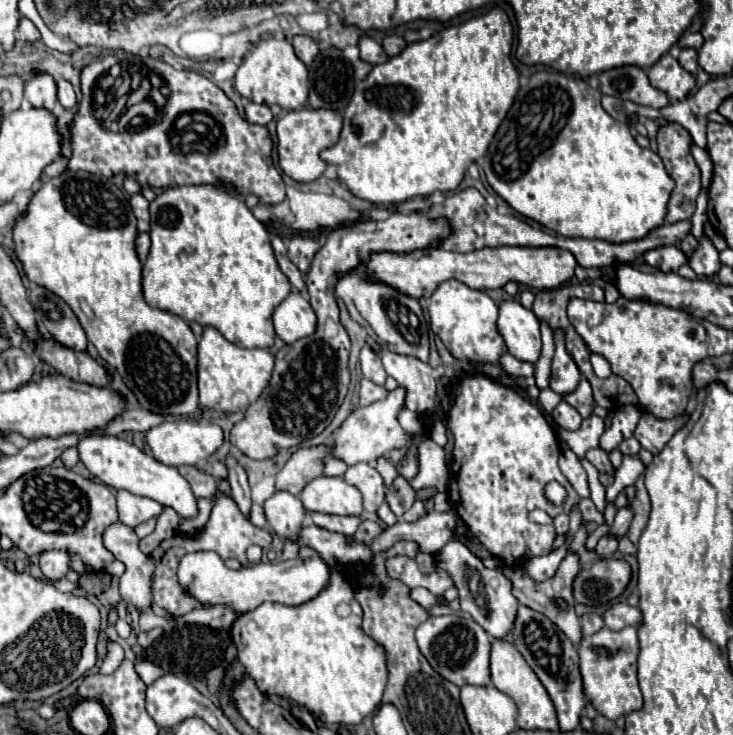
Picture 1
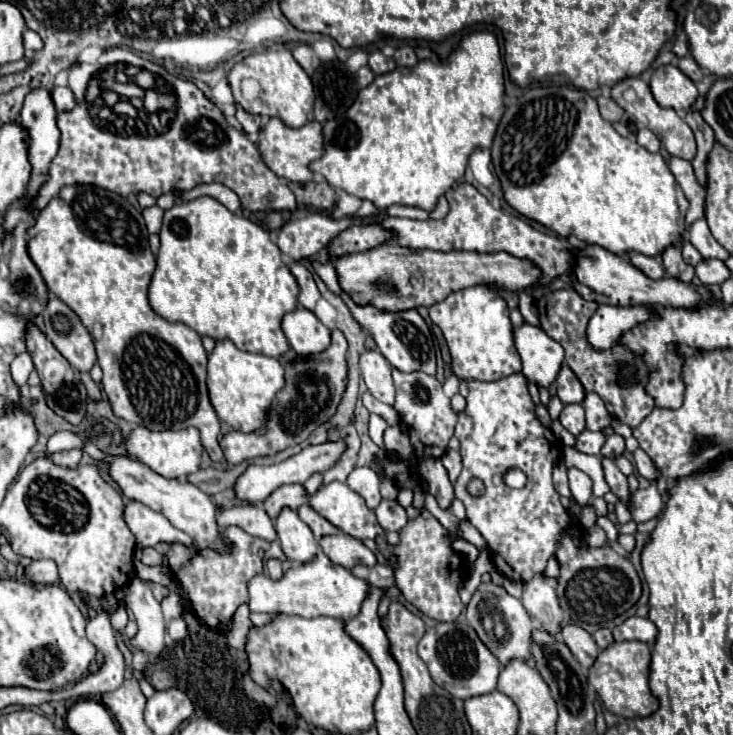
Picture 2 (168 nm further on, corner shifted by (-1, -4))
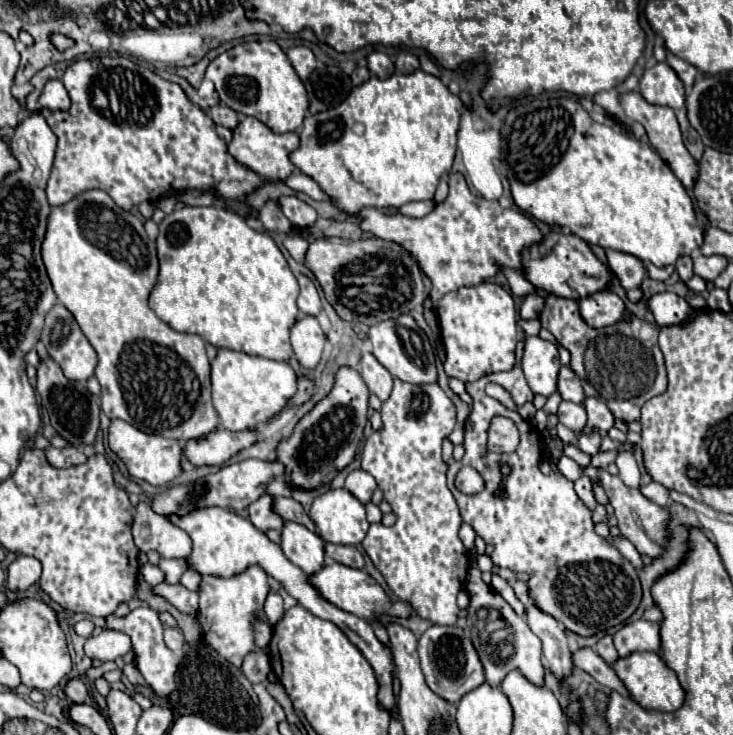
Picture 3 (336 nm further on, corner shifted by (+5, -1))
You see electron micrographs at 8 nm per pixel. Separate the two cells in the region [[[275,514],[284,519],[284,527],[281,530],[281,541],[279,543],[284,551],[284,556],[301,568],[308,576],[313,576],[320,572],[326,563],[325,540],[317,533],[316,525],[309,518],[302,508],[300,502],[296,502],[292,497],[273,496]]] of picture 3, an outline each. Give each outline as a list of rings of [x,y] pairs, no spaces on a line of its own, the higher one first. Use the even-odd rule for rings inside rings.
[[[273,496],[273,499],[275,514],[280,515],[280,518],[284,519],[284,523],[296,522],[302,524],[311,532],[317,531],[316,525],[309,518],[309,514],[302,508],[300,502],[296,502],[292,497],[285,496]]]
[[[286,522],[279,543],[284,556],[308,576],[320,572],[326,563],[325,540],[296,522]]]

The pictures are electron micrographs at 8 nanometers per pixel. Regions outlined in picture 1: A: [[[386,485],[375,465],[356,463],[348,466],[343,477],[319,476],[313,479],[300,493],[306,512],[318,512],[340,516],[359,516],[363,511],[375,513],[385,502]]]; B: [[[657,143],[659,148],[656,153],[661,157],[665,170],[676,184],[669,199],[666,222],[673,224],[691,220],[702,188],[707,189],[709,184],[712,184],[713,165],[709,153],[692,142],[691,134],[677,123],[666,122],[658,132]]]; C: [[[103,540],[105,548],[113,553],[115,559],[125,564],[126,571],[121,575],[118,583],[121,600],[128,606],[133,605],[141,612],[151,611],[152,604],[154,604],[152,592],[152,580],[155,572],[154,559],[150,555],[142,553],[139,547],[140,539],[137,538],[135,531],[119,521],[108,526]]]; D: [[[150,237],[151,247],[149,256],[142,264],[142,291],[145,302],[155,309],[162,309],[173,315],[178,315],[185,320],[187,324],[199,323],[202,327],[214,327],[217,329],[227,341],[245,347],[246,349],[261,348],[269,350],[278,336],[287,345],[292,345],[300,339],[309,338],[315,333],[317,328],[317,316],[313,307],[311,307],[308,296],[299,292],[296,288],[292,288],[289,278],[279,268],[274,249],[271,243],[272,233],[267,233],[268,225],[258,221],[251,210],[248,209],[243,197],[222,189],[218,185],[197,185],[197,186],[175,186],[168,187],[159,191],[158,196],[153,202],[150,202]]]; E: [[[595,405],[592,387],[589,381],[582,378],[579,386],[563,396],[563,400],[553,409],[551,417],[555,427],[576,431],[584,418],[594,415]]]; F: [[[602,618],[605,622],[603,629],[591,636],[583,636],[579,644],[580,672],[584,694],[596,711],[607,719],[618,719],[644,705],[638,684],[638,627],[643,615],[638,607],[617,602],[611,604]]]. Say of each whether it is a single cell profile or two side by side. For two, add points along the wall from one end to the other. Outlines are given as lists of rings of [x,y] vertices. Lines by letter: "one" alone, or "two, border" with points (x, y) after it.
A: two, border (342, 478), (358, 490), (363, 504)
B: two, border (691, 141), (689, 151), (700, 170), (702, 187)
C: one
D: two, border (292, 288), (272, 313), (271, 319), (276, 335)
E: two, border (563, 400), (566, 400), (583, 418)
F: two, border (605, 626), (612, 630), (618, 630), (627, 625), (637, 628)

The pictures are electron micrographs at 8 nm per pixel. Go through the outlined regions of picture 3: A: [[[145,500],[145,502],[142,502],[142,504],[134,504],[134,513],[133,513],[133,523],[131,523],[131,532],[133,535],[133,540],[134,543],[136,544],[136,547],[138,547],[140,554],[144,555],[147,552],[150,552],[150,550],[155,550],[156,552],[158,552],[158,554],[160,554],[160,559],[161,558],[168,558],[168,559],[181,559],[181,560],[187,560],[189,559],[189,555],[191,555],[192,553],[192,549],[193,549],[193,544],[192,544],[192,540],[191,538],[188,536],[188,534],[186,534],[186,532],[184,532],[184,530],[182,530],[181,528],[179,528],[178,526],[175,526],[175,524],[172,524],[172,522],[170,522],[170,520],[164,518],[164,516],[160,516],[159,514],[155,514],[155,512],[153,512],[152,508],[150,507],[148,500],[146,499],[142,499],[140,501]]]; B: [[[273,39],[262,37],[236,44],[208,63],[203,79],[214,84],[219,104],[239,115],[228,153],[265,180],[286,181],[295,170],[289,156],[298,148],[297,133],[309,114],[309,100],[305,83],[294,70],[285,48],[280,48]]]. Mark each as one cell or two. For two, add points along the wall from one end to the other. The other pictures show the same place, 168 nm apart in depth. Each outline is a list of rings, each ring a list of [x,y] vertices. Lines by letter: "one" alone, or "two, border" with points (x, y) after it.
A: one
B: two, border (239, 115), (251, 115), (265, 123), (275, 133), (283, 133), (285, 131), (296, 133)

